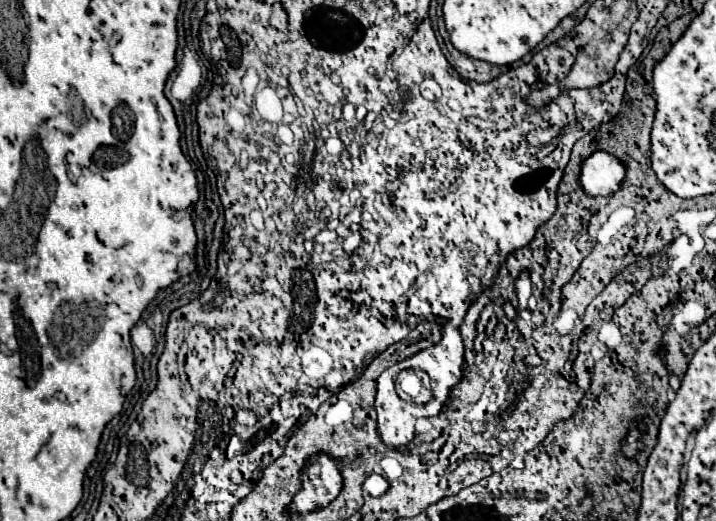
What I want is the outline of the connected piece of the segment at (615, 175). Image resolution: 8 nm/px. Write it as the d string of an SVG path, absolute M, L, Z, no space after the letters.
M597 150L581 162L579 186L587 196L611 196L623 188L627 164L611 152Z

